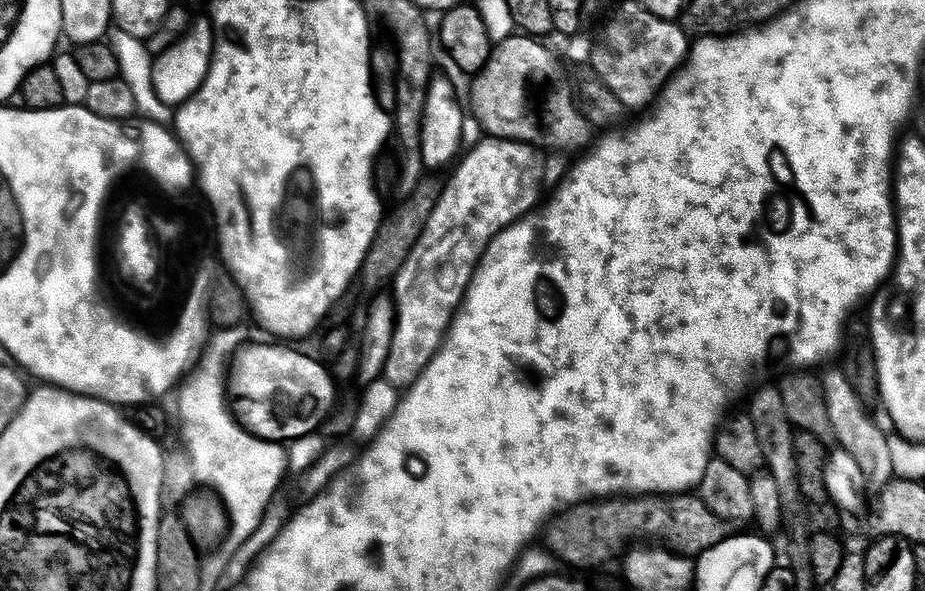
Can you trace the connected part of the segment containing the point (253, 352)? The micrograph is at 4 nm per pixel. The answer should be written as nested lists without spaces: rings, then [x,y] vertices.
[[[276,342],[268,343],[272,344],[252,344],[249,348],[241,347],[235,353],[226,376],[226,400],[237,423],[252,436],[256,436],[259,440],[291,442],[317,431],[328,419],[330,413],[337,407],[335,406],[337,385],[334,383],[333,373],[329,369],[327,372],[318,361],[295,352],[292,349],[295,347],[281,346]]]

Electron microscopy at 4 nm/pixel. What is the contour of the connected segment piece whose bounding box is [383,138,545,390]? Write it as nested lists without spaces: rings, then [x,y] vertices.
[[[484,138],[466,156],[455,165],[456,173],[446,180],[444,193],[438,198],[438,206],[434,206],[434,214],[430,214],[430,222],[426,222],[426,230],[422,230],[422,238],[418,238],[410,258],[394,281],[396,333],[384,367],[383,379],[388,380],[387,383],[397,390],[411,388],[440,351],[444,337],[452,327],[452,320],[464,303],[464,296],[468,293],[476,267],[492,240],[517,220],[524,219],[541,203],[545,157],[533,145],[519,144],[516,140]]]

